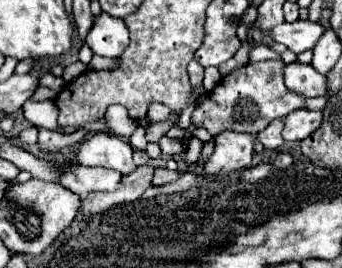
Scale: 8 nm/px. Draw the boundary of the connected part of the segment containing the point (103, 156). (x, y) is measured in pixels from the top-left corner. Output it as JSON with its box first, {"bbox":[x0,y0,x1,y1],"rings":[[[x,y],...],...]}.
{"bbox":[77,132,135,174],"rings":[[[101,132],[93,134],[89,140],[81,144],[81,150],[77,152],[77,160],[83,166],[103,166],[125,174],[131,174],[135,170],[133,162],[133,148],[129,142],[125,142],[119,136]]]}

